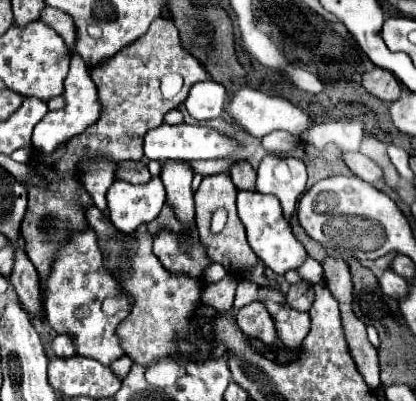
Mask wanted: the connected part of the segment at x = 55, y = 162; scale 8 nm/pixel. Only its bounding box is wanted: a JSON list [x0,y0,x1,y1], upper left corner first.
[22,17,208,303]

